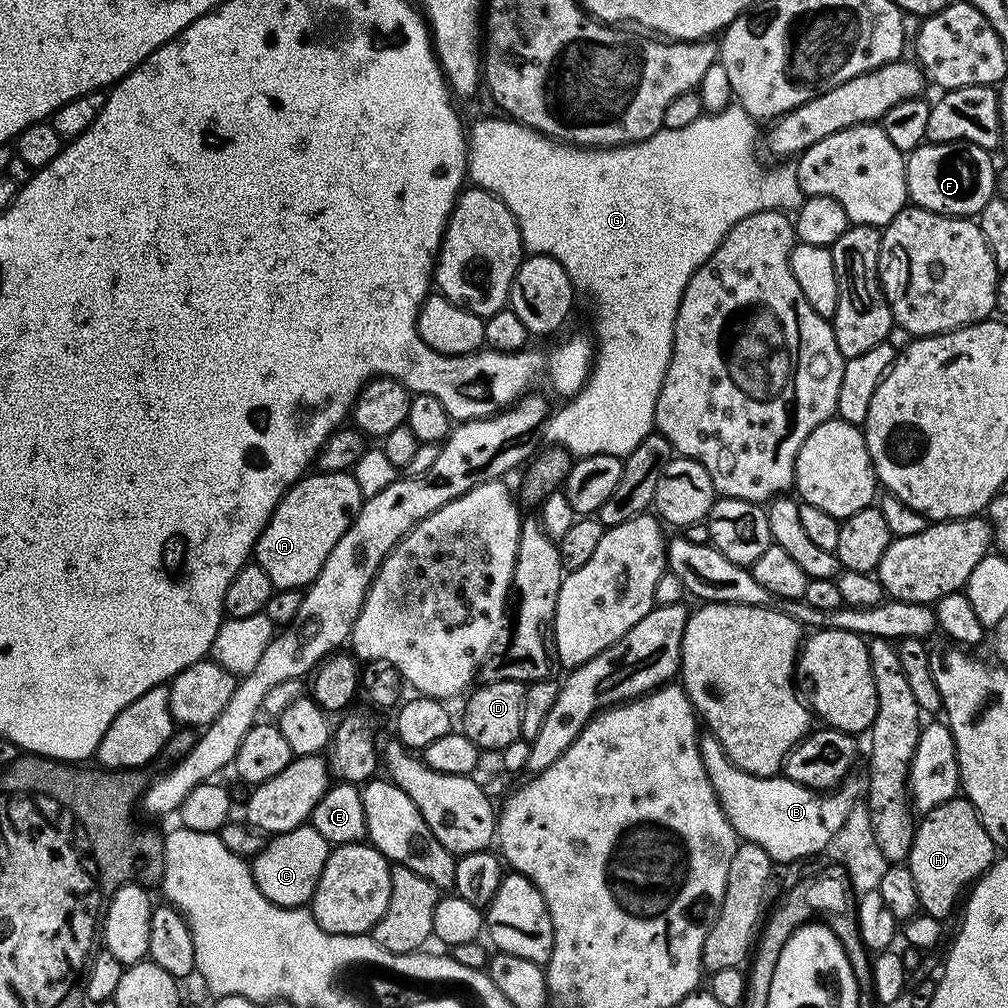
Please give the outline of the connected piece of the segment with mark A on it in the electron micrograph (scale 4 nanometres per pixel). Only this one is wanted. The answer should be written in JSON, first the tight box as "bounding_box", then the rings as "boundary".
{"bounding_box":[255,471,366,590],"boundary":[[[317,471],[316,476],[312,475],[305,475],[289,488],[288,493],[278,502],[278,506],[269,518],[267,526],[262,530],[262,534],[256,539],[255,563],[260,564],[262,570],[266,570],[272,587],[276,590],[281,588],[307,589],[313,578],[322,570],[322,566],[326,566],[326,558],[330,558],[330,550],[334,550],[338,538],[342,538],[342,534],[346,534],[350,522],[354,522],[361,504],[366,499],[358,490],[358,482],[351,471]]]}

